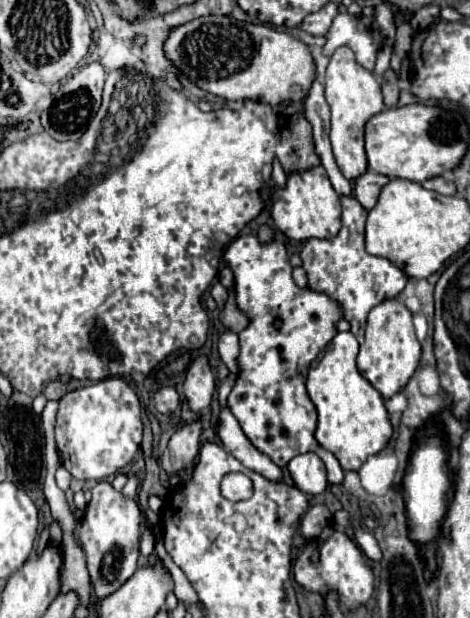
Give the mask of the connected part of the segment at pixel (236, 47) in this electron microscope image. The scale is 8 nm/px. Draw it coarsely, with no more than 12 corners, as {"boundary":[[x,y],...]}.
{"boundary":[[201,16],[165,58],[201,90],[279,106],[315,78],[307,46]]}

